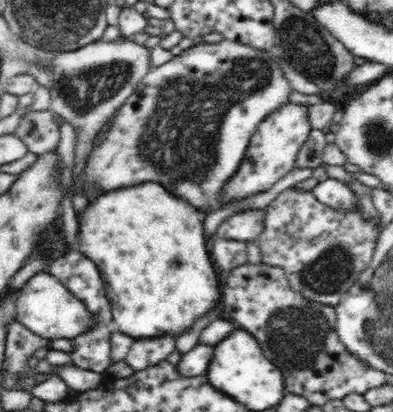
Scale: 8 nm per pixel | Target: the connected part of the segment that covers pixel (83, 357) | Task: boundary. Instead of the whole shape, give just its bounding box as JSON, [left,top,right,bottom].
[49,250,115,373]

